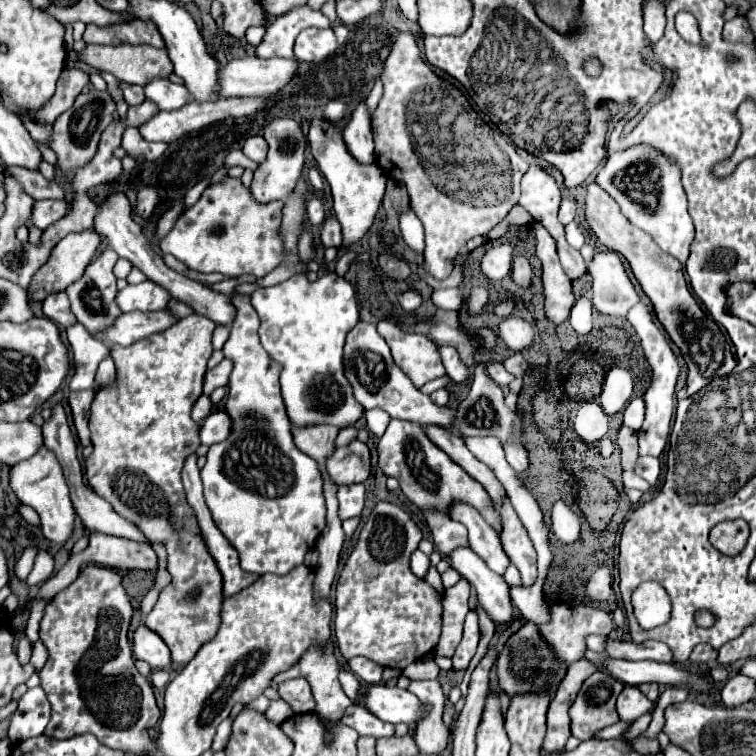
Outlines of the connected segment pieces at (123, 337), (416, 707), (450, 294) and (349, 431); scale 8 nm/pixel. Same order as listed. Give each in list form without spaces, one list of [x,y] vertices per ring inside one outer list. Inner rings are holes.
[[[162,309],[156,313],[124,313],[118,317],[114,327],[94,335],[102,343],[112,345],[132,345],[134,341],[140,341],[148,335],[160,333],[164,329],[170,329],[178,321],[178,317],[172,315],[170,309]]]
[[[384,683],[370,685],[362,695],[362,705],[380,721],[394,725],[414,725],[414,721],[426,711],[426,707],[420,705],[416,695],[398,687],[388,687]]]
[[[442,289],[432,293],[432,303],[438,305],[438,309],[458,309],[462,303],[462,295],[458,289]]]
[[[352,425],[352,427],[344,427],[344,429],[340,429],[338,431],[338,437],[336,437],[336,441],[334,441],[334,449],[340,449],[340,447],[344,447],[344,445],[350,445],[352,441],[356,441],[358,439],[358,429]]]

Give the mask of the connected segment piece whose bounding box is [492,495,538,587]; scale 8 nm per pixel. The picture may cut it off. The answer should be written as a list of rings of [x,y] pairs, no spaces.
[[[504,495],[504,505],[496,505],[492,501],[492,507],[500,513],[502,529],[500,529],[500,541],[504,547],[504,553],[508,553],[508,559],[518,567],[522,577],[522,587],[530,587],[536,583],[536,551],[528,537],[528,531],[524,525],[520,525],[520,517],[516,517],[512,503]]]

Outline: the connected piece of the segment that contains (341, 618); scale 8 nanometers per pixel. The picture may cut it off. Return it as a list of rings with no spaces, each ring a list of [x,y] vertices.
[[[378,503],[368,517],[336,583],[334,635],[346,661],[362,655],[382,667],[402,671],[438,645],[442,599],[432,585],[418,579],[408,567],[408,555],[420,539],[422,531],[416,523],[392,503]]]

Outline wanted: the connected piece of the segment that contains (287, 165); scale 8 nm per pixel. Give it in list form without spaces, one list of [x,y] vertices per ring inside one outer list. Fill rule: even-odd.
[[[282,117],[282,119],[274,119],[266,129],[264,129],[264,137],[270,145],[270,151],[268,151],[268,157],[264,163],[258,165],[258,169],[254,171],[254,179],[252,179],[252,185],[248,187],[252,197],[260,203],[272,203],[272,201],[280,201],[280,199],[286,199],[300,173],[302,173],[302,167],[304,167],[304,149],[306,149],[306,139],[304,139],[304,133],[300,129],[300,125],[290,119],[290,117]]]

